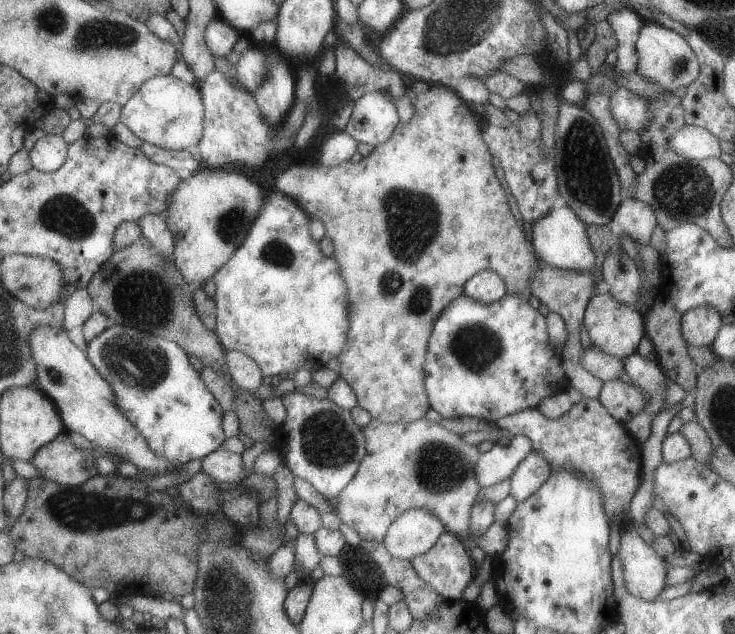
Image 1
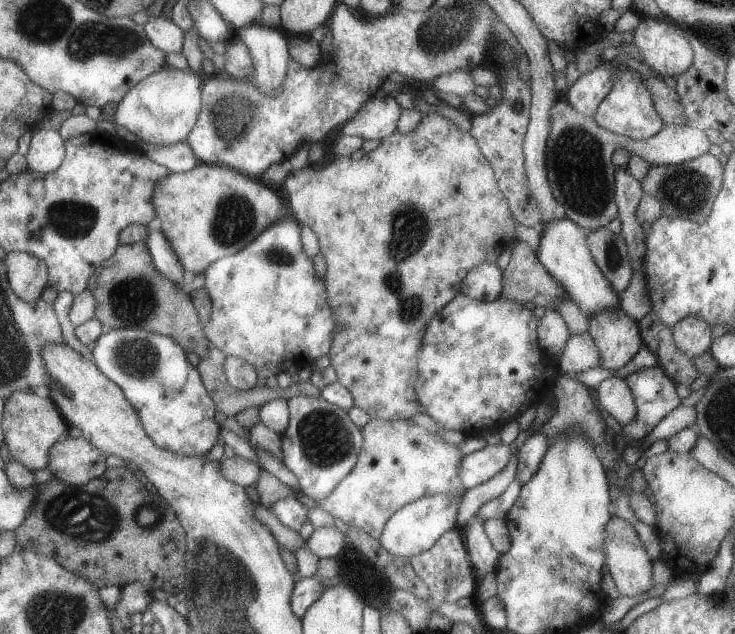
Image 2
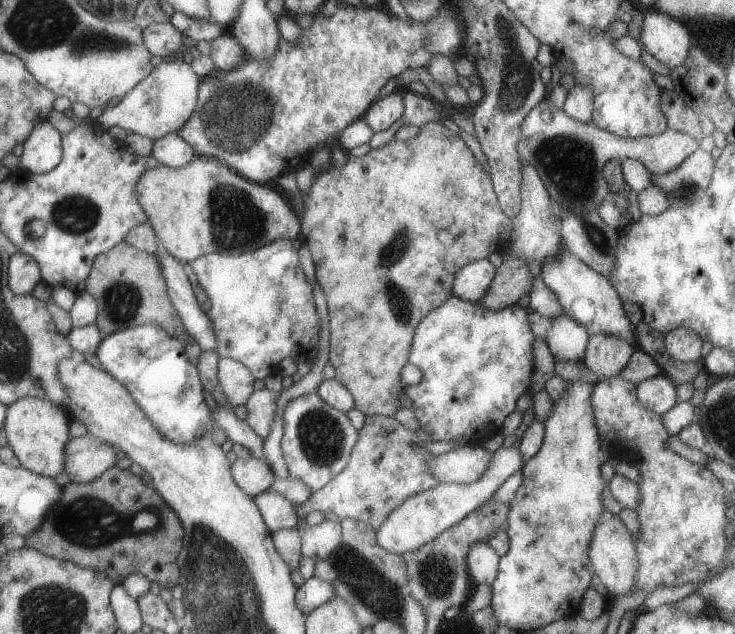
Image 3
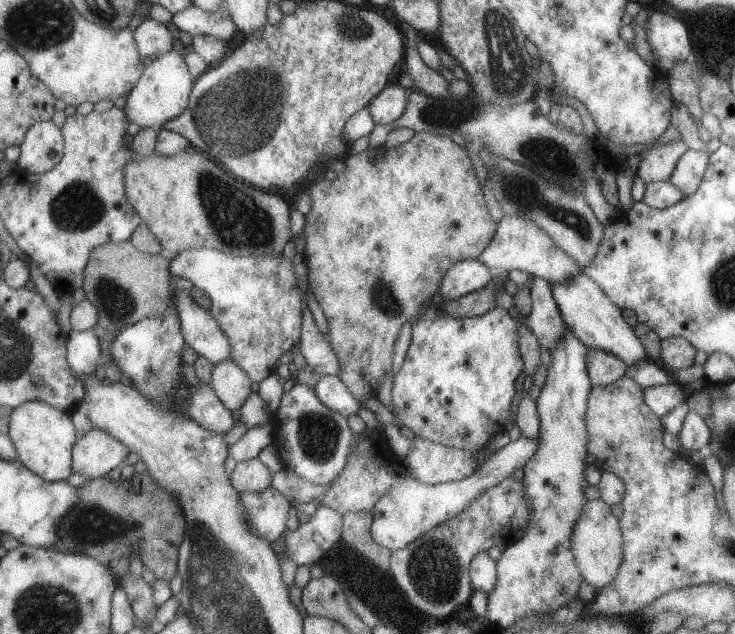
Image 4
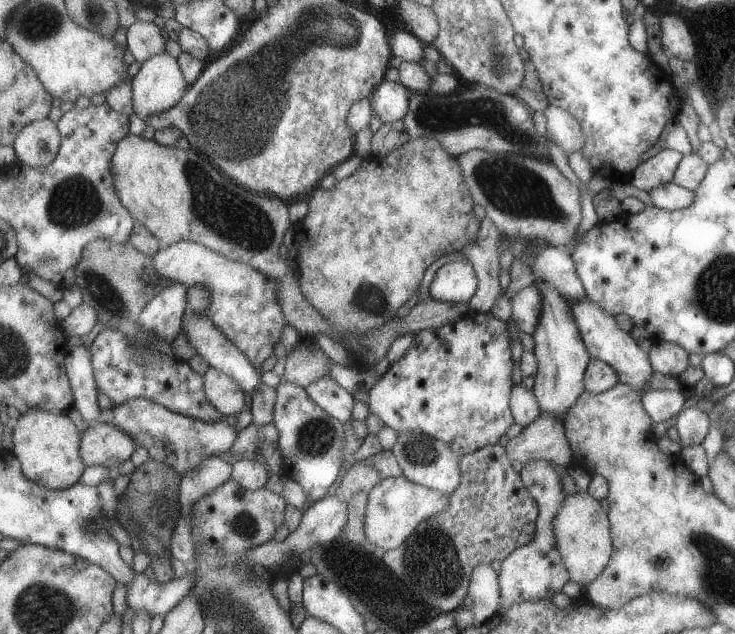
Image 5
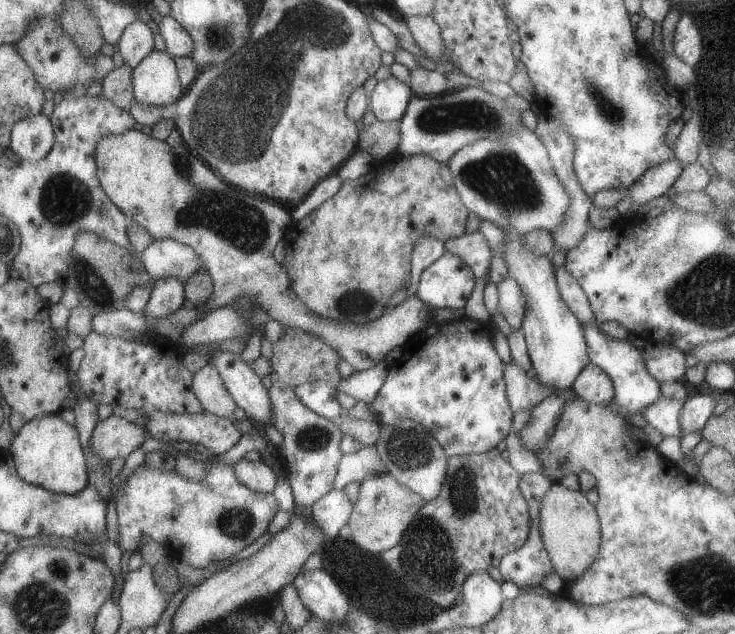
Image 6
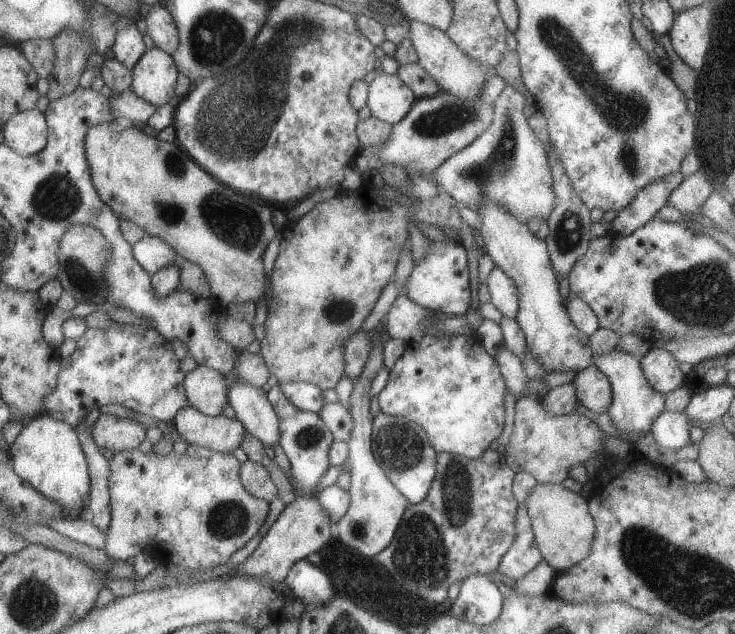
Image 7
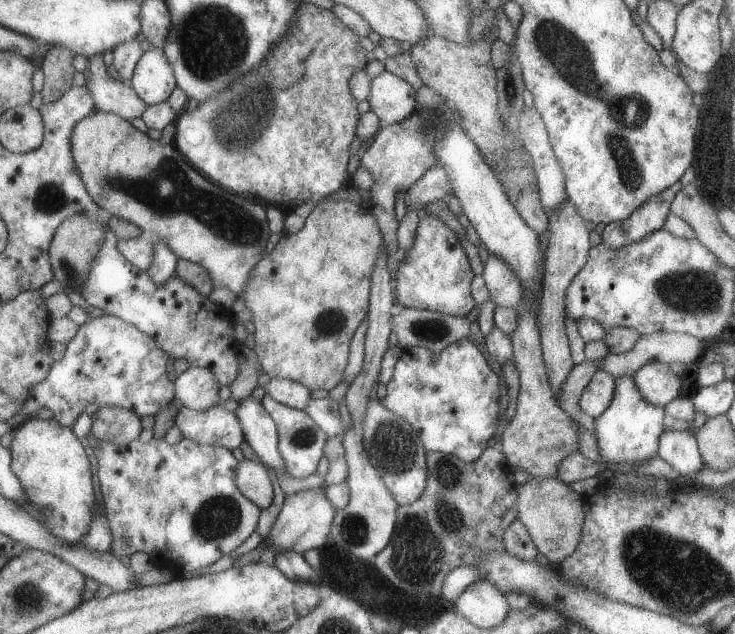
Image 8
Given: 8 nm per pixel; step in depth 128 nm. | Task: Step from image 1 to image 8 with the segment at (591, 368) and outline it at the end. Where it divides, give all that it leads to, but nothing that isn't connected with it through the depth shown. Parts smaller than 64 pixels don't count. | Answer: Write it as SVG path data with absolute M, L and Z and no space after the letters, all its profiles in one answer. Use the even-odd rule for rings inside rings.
M490 255L483 266L490 299L496 307L517 308L523 298L523 286L514 271L496 255Z

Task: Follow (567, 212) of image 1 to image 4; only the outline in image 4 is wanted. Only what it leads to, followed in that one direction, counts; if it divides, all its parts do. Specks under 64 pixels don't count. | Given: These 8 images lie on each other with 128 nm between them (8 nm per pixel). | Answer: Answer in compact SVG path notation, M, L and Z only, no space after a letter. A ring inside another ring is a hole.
M580 270L578 275L573 276L570 280L564 281L563 283L552 284L551 289L566 324L588 349L594 347L611 352L619 356L620 360L623 360L627 366L631 366L631 368L647 358L644 345L636 336L635 327L627 323L623 315L623 310L617 307L614 301L610 300L608 295L602 290L602 287L595 280L592 280L592 277L589 277L584 271Z

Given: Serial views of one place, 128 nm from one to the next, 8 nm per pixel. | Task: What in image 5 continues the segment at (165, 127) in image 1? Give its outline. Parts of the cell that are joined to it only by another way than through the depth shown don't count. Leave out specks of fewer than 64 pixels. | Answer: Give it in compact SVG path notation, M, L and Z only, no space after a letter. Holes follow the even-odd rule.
M166 51L145 60L130 83L133 90L133 109L141 119L174 108L182 100L189 86L178 65L178 59Z

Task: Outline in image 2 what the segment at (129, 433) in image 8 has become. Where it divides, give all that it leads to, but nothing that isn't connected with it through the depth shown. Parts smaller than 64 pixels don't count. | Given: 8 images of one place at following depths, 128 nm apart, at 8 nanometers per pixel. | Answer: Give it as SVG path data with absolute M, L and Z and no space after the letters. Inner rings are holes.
M65 436L52 446L48 467L61 482L80 487L104 474L108 456L90 440Z

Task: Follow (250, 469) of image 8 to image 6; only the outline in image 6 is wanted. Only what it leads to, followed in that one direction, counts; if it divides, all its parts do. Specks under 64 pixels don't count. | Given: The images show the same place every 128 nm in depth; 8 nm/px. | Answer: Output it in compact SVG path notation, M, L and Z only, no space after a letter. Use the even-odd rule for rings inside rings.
M239 460L233 464L238 480L257 493L272 493L277 474L263 460Z

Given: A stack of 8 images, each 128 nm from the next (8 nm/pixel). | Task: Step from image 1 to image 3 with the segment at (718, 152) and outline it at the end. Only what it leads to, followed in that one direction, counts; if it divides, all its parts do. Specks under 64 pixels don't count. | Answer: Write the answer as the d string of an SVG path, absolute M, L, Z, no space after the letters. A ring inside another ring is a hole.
M544 98L542 102L536 104L524 119L521 127L521 139L517 145L522 166L523 164L534 165L538 169L539 175L542 176L550 196L558 204L562 204L561 207L566 208L568 213L575 215L585 215L597 211L607 194L610 193L608 182L603 176L605 163L610 159L634 158L640 160L652 175L661 175L674 170L700 148L700 142L696 141L694 137L670 128L659 135L622 138L620 135L598 128L592 122L580 122L569 117L562 107L556 107L548 101L548 98Z

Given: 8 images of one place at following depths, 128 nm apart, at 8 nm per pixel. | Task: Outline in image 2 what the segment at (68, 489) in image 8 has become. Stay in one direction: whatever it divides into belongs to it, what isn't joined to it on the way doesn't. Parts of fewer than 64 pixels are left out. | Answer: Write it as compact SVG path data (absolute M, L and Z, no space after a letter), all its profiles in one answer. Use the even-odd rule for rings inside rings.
M14 392L5 400L2 422L4 442L12 459L32 472L49 468L50 450L63 437L68 436L69 425L58 406L50 398L40 398L31 392Z

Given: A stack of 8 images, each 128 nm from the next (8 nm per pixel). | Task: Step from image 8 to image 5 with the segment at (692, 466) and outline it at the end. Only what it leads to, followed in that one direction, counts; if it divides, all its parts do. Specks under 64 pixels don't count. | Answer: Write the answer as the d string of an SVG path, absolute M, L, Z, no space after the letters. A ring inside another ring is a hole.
M650 389L643 394L641 401L654 422L664 422L681 413L686 398L683 390Z

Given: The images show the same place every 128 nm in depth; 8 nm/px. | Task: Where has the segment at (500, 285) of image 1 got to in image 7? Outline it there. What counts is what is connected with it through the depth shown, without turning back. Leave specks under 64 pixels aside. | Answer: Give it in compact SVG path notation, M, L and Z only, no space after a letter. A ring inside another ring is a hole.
M433 242L429 253L414 267L407 286L407 296L416 304L444 315L466 315L470 308L468 255L461 242Z

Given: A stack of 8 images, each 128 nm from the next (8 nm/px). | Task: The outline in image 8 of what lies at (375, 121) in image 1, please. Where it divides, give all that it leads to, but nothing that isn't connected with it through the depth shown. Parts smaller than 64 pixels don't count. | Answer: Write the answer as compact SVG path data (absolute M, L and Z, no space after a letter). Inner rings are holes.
M390 71L371 80L367 101L382 124L396 124L418 110L415 88Z

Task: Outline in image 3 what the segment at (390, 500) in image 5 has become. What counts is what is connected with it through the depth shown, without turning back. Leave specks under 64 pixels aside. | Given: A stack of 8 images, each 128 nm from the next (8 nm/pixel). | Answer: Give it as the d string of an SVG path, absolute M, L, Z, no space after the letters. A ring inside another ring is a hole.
M502 446L494 454L488 470L476 482L470 484L440 483L418 495L409 496L388 515L384 524L377 530L378 544L391 553L403 555L407 552L414 552L460 522L470 512L488 503L493 492L496 492L513 472L521 470L524 466L521 452L513 447Z

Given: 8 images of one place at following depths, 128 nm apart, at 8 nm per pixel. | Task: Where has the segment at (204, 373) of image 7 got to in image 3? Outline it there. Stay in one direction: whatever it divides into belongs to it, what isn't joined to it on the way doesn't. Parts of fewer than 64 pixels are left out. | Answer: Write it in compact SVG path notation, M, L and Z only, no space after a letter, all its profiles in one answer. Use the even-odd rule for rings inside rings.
M230 357L220 358L217 370L226 400L234 406L246 404L254 390L255 376L241 362Z

